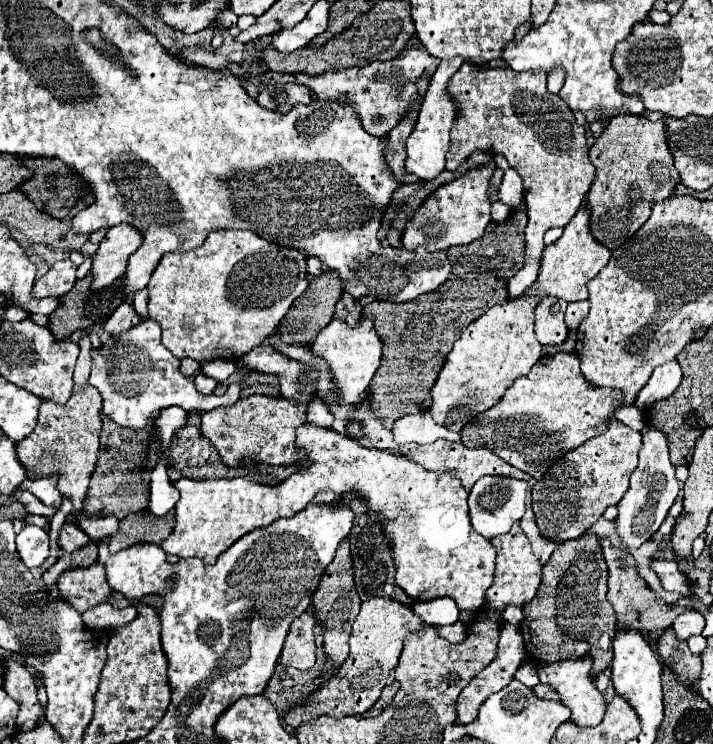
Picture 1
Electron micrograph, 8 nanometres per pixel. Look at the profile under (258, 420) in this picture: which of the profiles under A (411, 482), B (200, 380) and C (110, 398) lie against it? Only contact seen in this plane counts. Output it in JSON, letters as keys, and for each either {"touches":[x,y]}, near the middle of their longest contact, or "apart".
{"A":{"touches":[295,443]},"B":"apart","C":{"touches":[221,406]}}

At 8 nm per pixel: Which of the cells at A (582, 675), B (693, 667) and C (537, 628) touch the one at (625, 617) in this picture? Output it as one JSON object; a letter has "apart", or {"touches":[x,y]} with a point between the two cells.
{"A":"apart","B":{"touches":[661,635]},"C":{"touches":[607,582]}}

